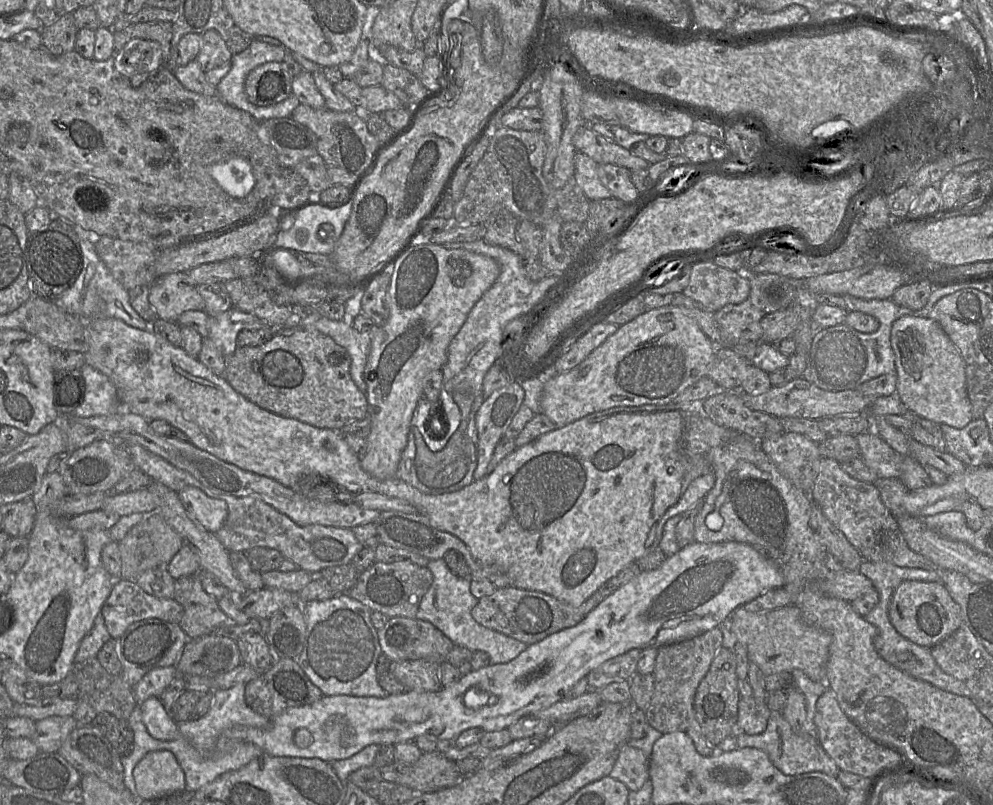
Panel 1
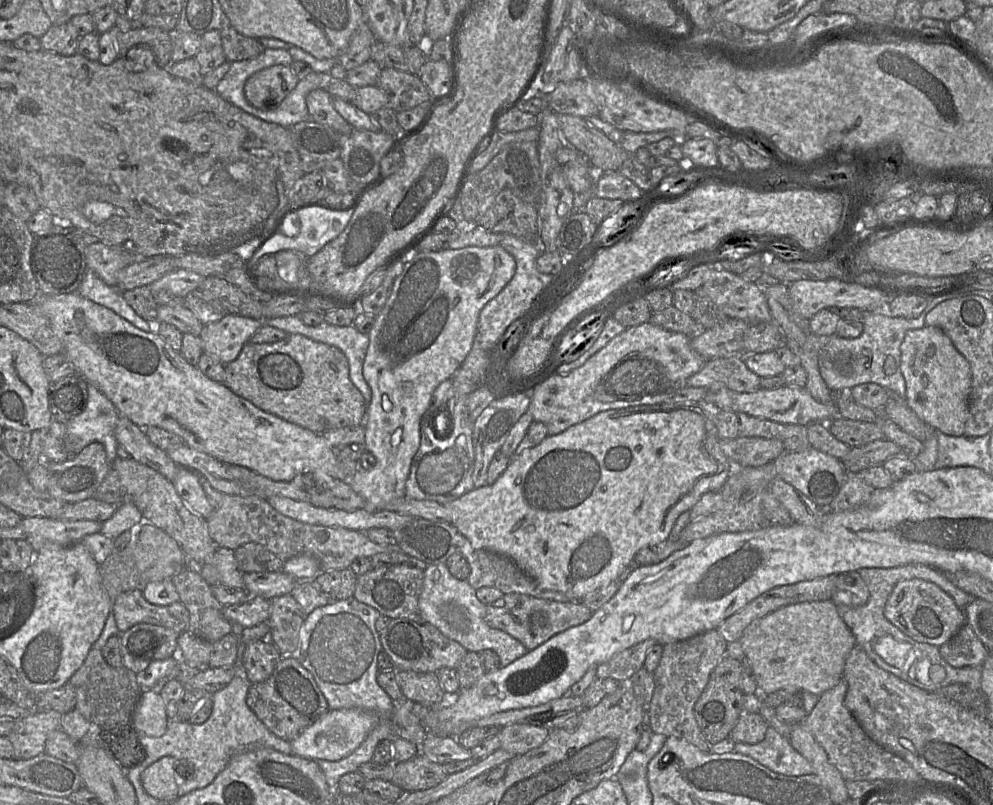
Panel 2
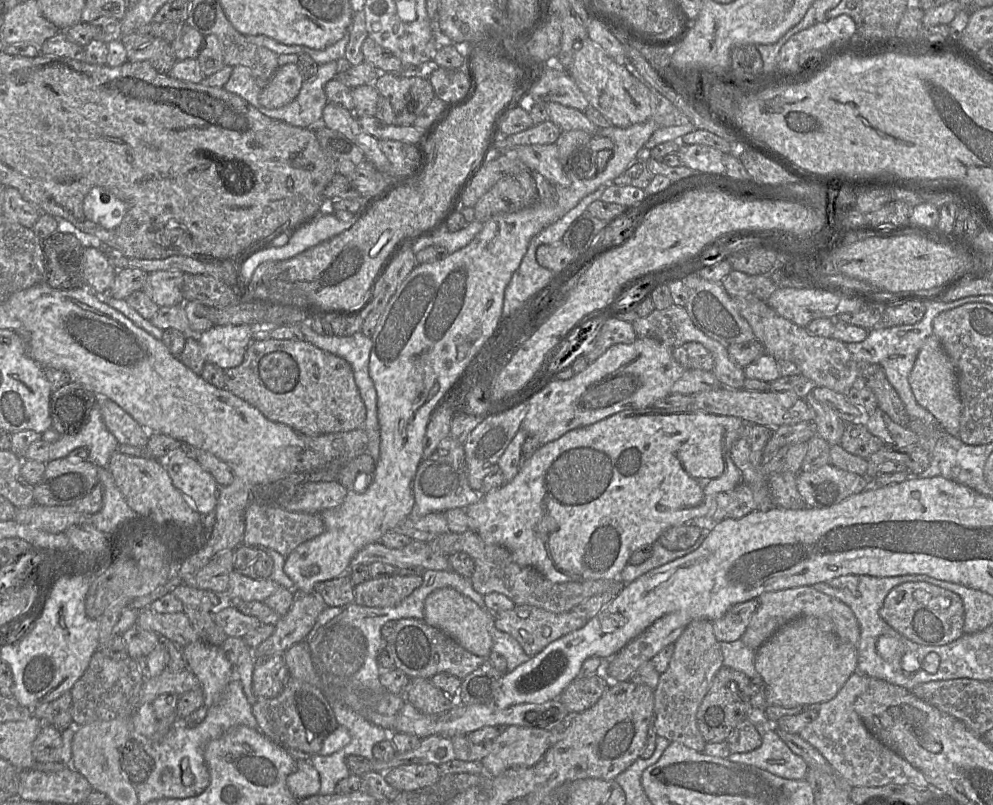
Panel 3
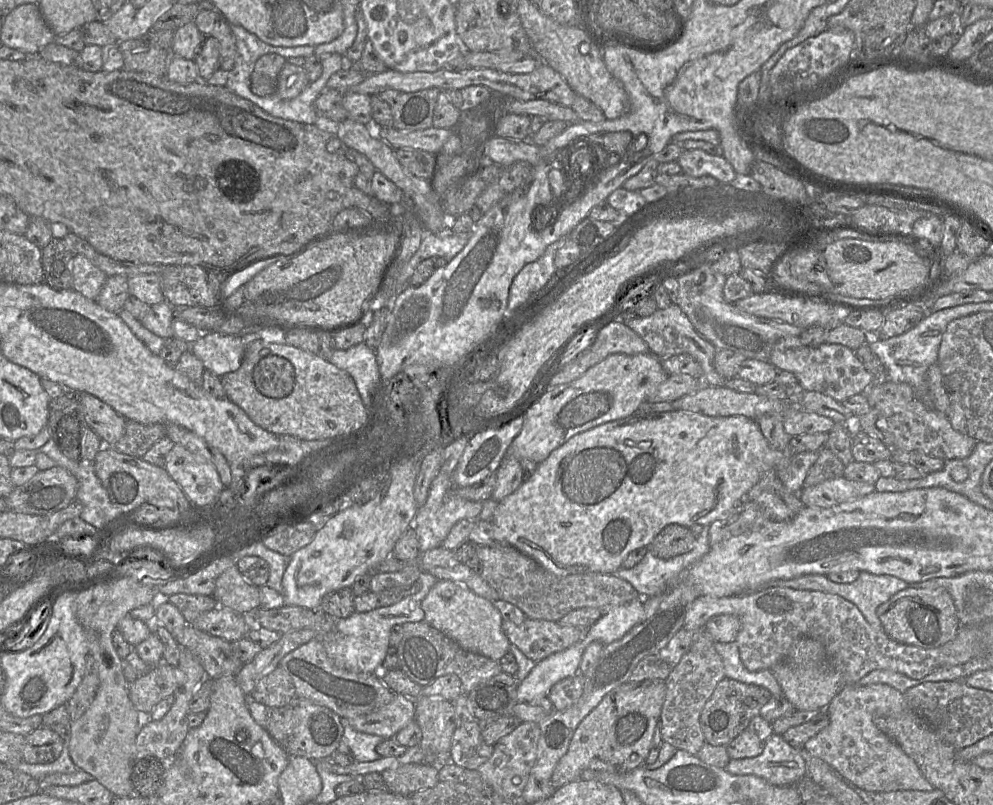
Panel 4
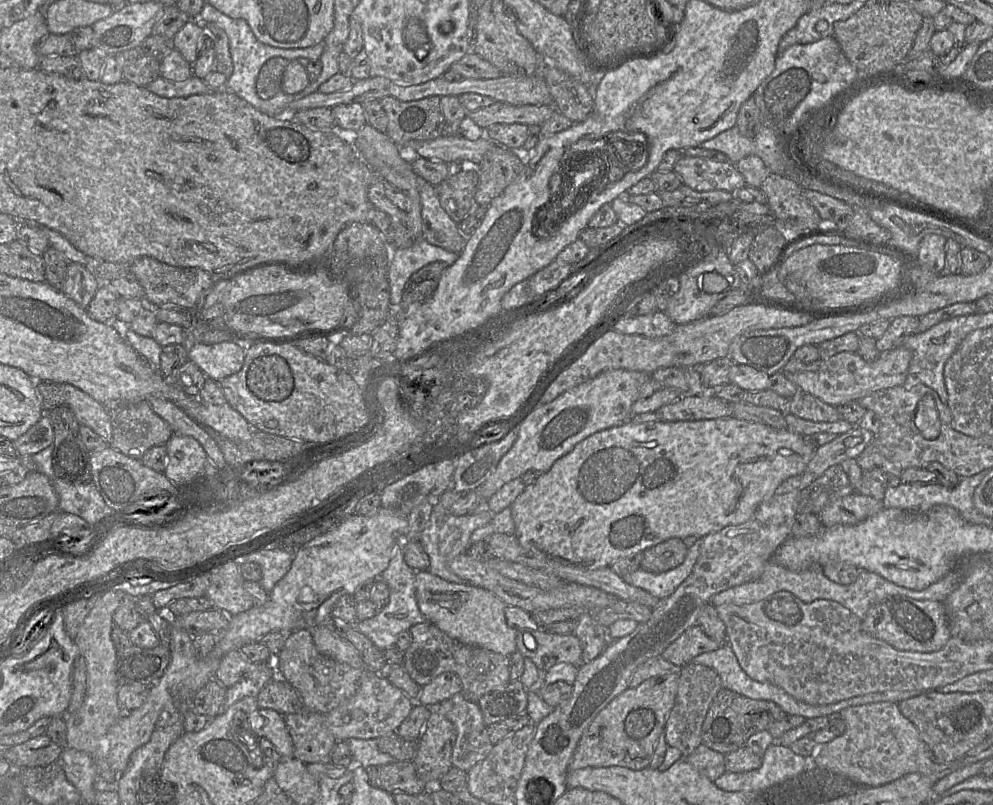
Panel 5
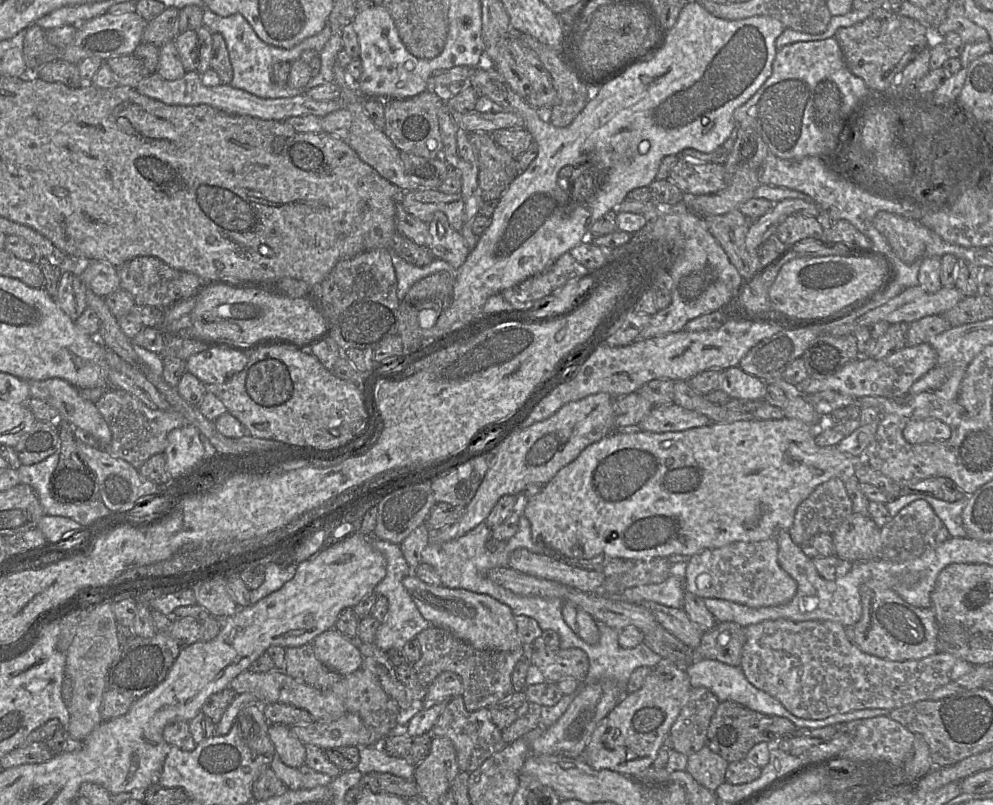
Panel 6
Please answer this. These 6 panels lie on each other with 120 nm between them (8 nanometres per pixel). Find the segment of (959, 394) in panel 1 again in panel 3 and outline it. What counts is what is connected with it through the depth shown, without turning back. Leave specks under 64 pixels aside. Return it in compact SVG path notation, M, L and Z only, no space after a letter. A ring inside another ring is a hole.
M934 334L924 341L908 380L917 403L937 419L943 431L958 436L962 414L958 375L955 366Z

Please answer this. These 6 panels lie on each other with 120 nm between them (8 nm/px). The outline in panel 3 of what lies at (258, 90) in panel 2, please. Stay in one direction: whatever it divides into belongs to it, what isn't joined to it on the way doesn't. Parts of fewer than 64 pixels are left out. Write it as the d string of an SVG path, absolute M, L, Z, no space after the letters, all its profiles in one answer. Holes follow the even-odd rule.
M296 64L279 66L269 84L259 93L259 102L267 109L282 108L300 92L303 77Z

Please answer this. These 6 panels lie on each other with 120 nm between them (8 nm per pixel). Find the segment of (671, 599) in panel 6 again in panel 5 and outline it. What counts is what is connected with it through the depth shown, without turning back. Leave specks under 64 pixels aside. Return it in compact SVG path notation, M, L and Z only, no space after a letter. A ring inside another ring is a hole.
M702 538L697 539L688 548L685 560L677 567L661 573L653 573L642 568L627 574L622 579L629 585L663 599L670 596L677 587L691 574L699 556Z

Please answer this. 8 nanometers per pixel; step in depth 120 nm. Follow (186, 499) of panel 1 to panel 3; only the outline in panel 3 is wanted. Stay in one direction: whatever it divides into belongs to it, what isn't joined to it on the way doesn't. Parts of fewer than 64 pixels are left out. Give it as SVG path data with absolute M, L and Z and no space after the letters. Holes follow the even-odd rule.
M186 446L159 460L173 485L203 517L215 511L220 487L212 475L186 452Z

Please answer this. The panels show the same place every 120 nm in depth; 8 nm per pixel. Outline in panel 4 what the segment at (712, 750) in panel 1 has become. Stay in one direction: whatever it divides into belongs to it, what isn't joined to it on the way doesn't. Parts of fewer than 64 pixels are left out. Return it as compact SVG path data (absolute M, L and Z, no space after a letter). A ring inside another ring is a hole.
M704 628L697 630L689 651L665 679L666 695L660 715L661 734L665 742L692 755L698 753L705 743L700 726L701 712L717 684L724 678L723 662L714 648L713 639Z

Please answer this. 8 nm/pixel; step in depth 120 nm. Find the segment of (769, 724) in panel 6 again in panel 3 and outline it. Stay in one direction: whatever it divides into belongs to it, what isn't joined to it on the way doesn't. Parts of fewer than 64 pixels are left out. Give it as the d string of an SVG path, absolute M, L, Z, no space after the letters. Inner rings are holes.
M722 666L715 675L710 688L697 711L698 729L707 743L725 741L736 726L745 718L752 708L750 699L751 680L744 673Z

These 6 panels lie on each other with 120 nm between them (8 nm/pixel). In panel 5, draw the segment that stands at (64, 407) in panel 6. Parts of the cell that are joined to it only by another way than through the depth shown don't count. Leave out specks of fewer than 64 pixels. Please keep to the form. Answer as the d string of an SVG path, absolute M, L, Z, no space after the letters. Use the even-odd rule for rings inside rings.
M59 384L59 387L63 404L69 407L79 424L91 428L110 445L113 432L106 407L70 384Z

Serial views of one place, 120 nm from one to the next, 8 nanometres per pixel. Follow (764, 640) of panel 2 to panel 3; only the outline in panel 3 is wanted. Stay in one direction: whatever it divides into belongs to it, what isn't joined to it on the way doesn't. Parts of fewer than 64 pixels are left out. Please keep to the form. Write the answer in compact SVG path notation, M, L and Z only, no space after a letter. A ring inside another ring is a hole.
M802 616L781 627L755 651L754 665L765 687L768 705L785 708L820 705L833 699L857 672L858 650L839 640L833 632L823 631L817 618Z

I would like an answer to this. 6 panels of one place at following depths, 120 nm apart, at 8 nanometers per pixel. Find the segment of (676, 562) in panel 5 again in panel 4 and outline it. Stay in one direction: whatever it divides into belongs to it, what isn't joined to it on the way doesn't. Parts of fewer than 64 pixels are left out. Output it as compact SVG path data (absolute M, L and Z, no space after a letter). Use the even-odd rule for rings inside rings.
M669 524L657 534L647 549L657 558L670 559L690 551L695 540L689 528Z

